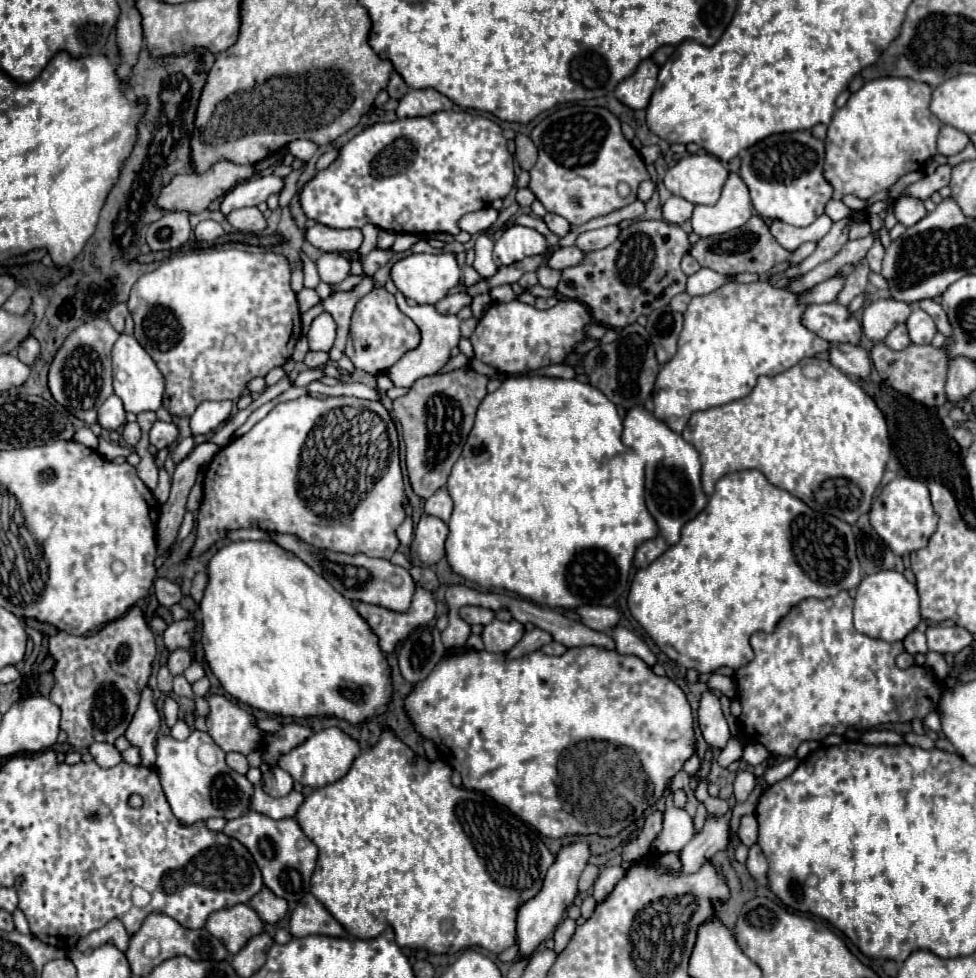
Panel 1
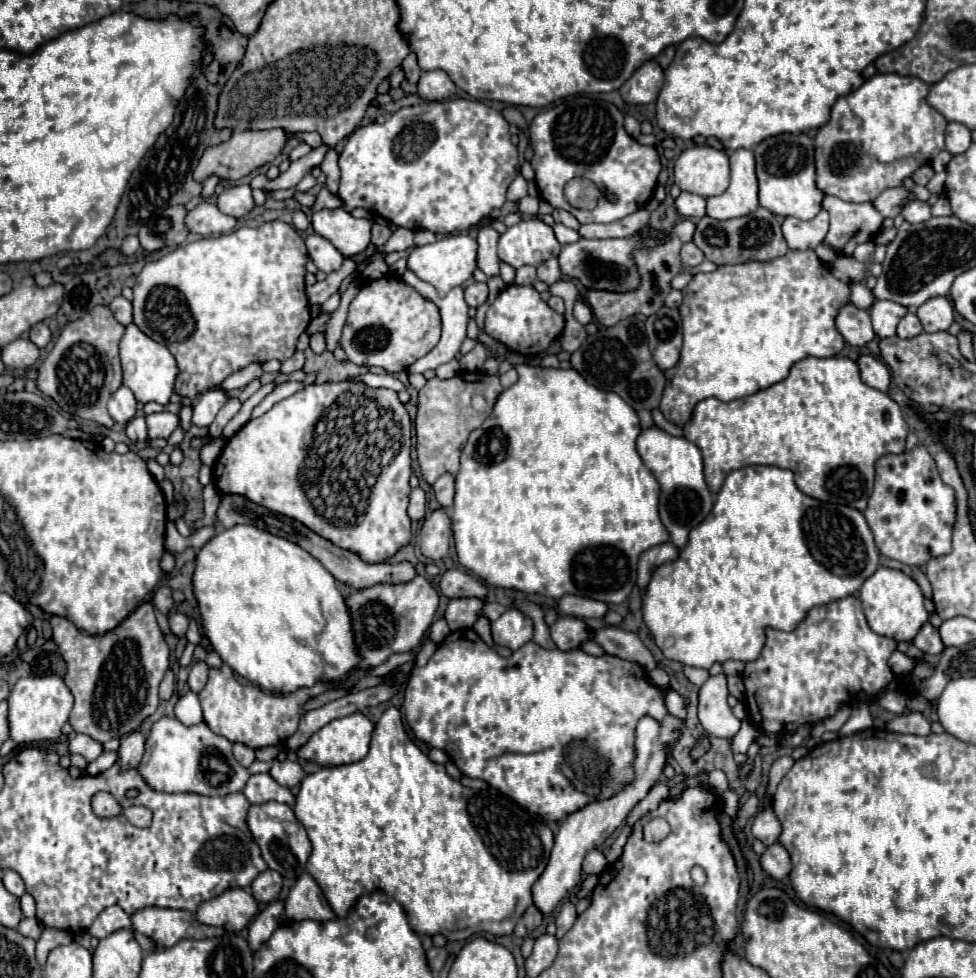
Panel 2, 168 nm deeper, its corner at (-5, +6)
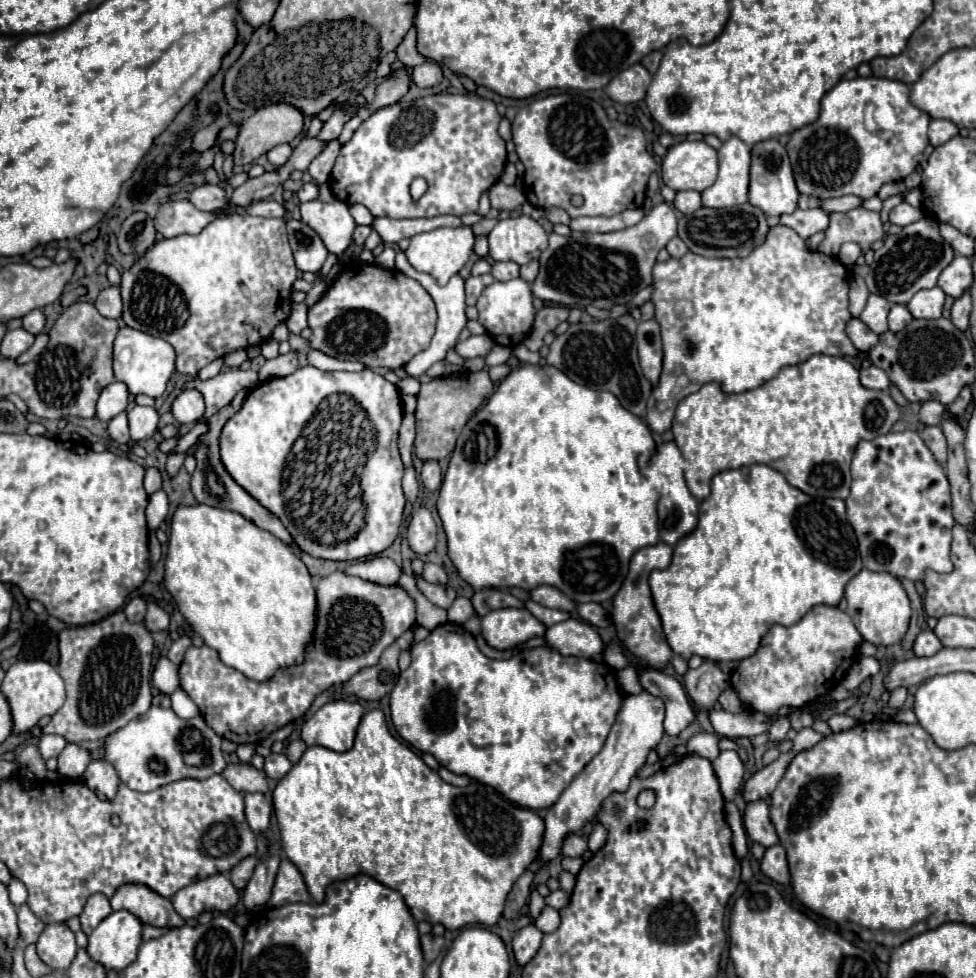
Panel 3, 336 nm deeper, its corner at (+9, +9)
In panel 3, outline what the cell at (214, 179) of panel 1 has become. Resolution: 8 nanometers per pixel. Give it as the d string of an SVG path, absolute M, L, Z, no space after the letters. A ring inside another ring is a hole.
M272 104L272 106L256 110L248 120L240 124L240 134L236 138L236 150L234 150L236 166L252 164L258 156L266 154L274 146L292 142L302 132L302 128L304 128L304 114L300 112L300 108L292 104Z

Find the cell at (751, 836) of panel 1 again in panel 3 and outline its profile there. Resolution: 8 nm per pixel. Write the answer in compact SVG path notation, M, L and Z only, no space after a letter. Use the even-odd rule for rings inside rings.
M756 800L746 806L744 828L754 842L758 842L766 848L778 844L778 834L776 834L772 820L770 820L770 808L764 800Z

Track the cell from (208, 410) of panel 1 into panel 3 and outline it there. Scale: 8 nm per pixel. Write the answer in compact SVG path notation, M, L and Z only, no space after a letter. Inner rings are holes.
M182 390L172 402L172 414L180 424L198 422L204 416L204 398L196 390Z

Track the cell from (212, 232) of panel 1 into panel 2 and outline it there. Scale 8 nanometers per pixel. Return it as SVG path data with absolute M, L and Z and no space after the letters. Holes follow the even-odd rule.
M200 203L192 211L188 211L186 225L190 227L192 233L208 237L208 235L218 235L218 233L232 231L234 225L236 225L236 219L230 217L230 215L224 215L216 205Z

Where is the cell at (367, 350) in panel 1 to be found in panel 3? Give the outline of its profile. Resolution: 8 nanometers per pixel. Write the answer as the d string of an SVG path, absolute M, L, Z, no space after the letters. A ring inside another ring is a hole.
M360 264L360 266L356 266L356 268L344 270L344 272L328 286L328 292L324 294L324 298L322 298L320 302L316 302L316 304L310 308L310 312L308 312L308 328L312 330L310 348L320 350L320 352L324 352L324 354L328 354L328 356L332 356L332 358L338 358L338 360L360 360L360 362L364 362L368 368L386 366L386 368L396 370L396 368L402 368L408 360L412 360L418 352L422 352L422 350L428 348L428 344L430 344L430 340L432 340L432 336L434 336L434 332L436 332L436 318L438 318L438 314L436 314L434 300L432 300L432 296L420 286L420 282L416 282L416 280L412 280L412 278L408 278L408 276L404 276L404 280L396 280L396 272L394 272L394 270L384 270L384 268L378 268L378 266L374 266L374 264Z

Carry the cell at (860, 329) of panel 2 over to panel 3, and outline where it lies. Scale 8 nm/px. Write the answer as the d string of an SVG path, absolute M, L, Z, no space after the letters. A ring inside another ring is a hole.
M852 318L848 322L848 336L852 340L852 344L862 350L862 352L868 352L870 348L874 348L878 344L878 334L874 334L862 320L858 318Z

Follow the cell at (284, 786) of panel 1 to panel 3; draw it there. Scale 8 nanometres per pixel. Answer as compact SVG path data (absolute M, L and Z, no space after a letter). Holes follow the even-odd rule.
M270 754L264 762L264 772L272 780L284 778L292 768L292 762L286 758L286 754Z

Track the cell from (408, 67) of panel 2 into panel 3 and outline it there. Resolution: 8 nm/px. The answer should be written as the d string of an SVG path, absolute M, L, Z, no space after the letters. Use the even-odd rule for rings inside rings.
M410 28L408 34L404 36L404 40L400 42L400 46L396 48L396 54L398 54L398 60L406 66L406 68L414 68L418 64L422 64L426 58L418 52L416 48L416 30Z

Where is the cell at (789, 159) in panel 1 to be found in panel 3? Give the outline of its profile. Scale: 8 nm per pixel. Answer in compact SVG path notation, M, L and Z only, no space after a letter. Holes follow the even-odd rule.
M764 140L752 148L752 168L750 168L750 204L756 204L766 216L782 216L796 210L798 188L794 184L792 166L786 148L778 140Z

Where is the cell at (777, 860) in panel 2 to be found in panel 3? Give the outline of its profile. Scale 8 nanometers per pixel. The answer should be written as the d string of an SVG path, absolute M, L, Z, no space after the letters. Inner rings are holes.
M776 844L772 848L766 848L766 854L760 862L760 868L774 882L790 884L790 870L788 870L788 860L786 860L786 850L780 844Z

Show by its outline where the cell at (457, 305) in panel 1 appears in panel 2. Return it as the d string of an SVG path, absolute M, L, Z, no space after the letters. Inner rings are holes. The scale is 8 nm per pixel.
M472 283L464 289L464 299L470 307L480 307L488 297L488 285L486 283Z

